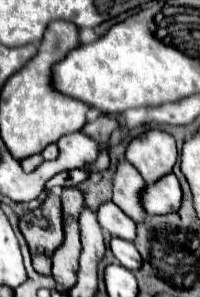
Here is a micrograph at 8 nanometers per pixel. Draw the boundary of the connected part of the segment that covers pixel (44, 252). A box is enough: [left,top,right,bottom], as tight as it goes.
[20,196,64,276]

